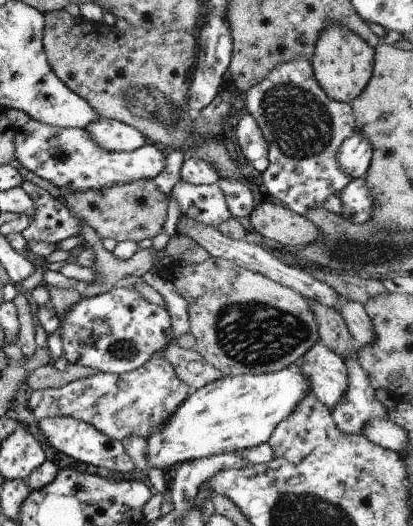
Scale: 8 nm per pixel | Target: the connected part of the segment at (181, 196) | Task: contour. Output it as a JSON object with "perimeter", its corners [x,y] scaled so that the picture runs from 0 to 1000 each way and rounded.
{"perimeter":[[[431,344],[414,357],[407,376],[421,380],[438,409],[467,424],[521,433],[562,413],[545,392],[545,376],[525,348],[462,352]]]}

